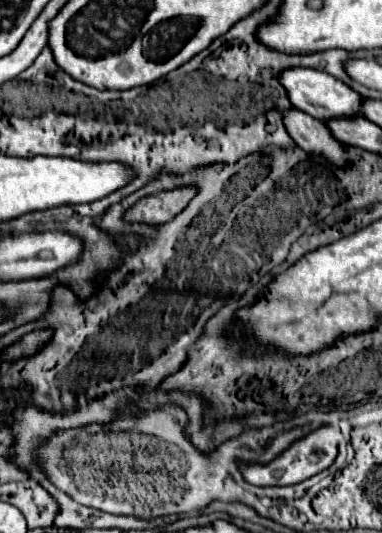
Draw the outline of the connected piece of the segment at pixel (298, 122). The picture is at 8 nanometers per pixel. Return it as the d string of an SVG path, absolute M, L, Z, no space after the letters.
M295 107L281 115L285 129L289 131L297 147L305 149L307 153L321 153L333 165L347 165L343 145L339 141L333 141L333 135L329 133L329 129L325 129L323 121L317 121L315 117L309 117Z

